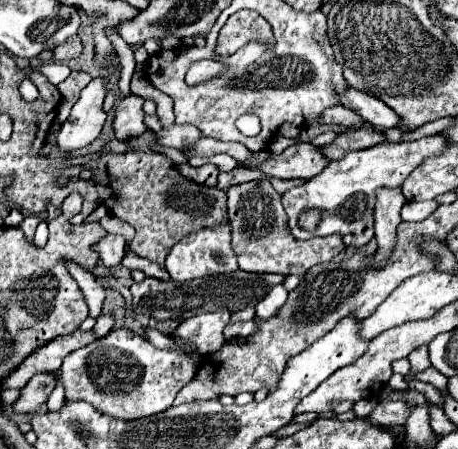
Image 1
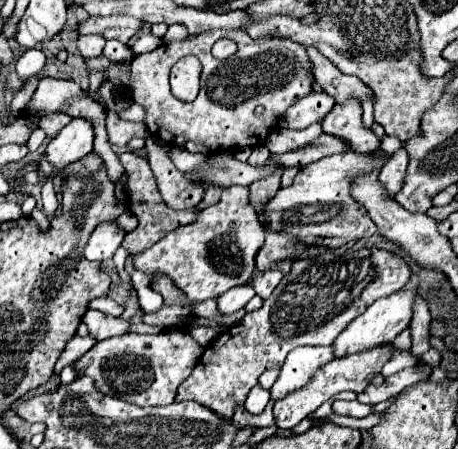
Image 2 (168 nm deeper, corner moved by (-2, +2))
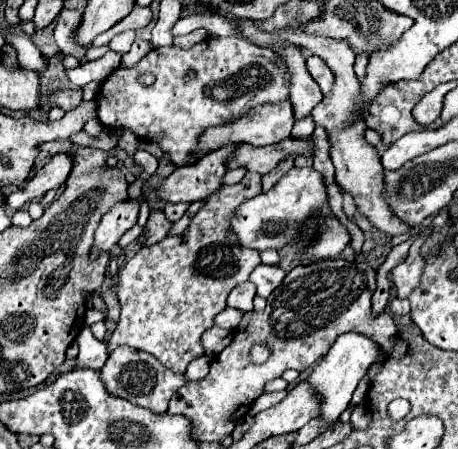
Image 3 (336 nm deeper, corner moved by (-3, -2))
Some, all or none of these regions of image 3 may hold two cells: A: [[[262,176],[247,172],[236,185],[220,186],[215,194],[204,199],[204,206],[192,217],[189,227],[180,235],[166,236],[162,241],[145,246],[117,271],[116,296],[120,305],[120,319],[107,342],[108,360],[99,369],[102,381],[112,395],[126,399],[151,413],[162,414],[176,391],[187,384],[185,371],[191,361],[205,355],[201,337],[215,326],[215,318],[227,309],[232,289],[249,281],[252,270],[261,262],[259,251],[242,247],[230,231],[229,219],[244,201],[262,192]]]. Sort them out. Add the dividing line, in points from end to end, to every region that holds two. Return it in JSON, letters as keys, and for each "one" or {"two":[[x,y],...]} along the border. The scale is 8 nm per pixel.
{"A":{"two":[[110,354],[117,346],[125,344],[151,353],[172,371],[183,374]]}}

